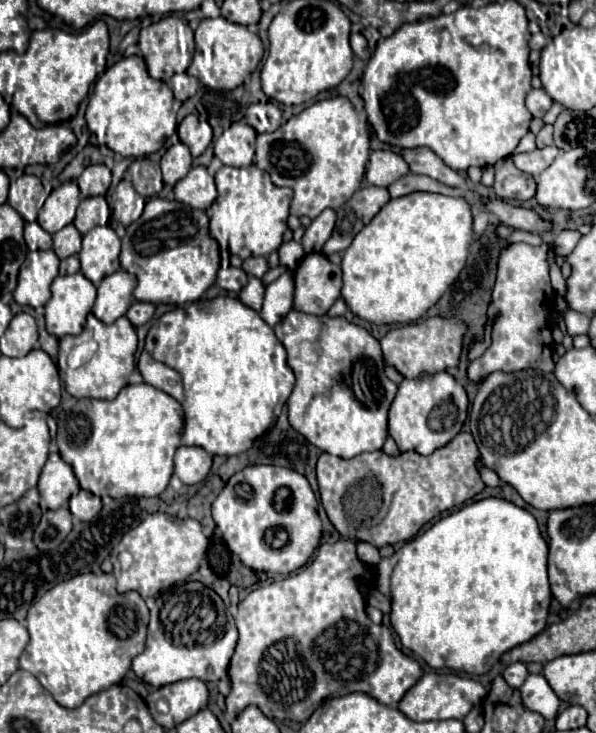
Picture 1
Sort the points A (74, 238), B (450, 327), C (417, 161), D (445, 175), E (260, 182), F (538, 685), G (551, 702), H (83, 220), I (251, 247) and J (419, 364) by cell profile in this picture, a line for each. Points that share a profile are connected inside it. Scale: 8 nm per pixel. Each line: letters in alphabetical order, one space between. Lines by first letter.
A
B J
C D
E I
F G
H

